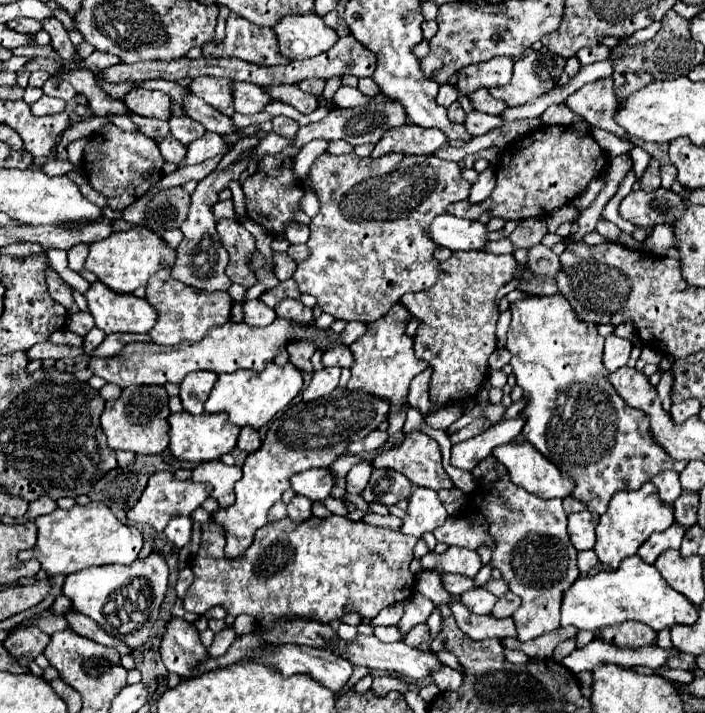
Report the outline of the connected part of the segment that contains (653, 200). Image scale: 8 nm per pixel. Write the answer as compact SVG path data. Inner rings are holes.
M643 189L631 191L619 205L619 215L639 227L655 227L657 223L673 225L681 217L685 205L671 189L645 193ZM677 203L677 211L673 209Z

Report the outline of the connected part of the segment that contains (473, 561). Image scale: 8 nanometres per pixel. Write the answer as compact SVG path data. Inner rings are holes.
M449 547L445 553L427 553L421 558L421 567L437 573L461 573L465 577L475 577L481 569L481 559L477 551L463 547Z

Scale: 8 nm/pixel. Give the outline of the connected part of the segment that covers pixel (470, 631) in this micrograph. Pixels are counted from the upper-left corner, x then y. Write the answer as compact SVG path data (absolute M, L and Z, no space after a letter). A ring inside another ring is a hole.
M453 601L450 608L453 611L453 617L457 619L459 629L471 639L517 637L513 619L497 619L493 615L473 615L463 607L461 601Z

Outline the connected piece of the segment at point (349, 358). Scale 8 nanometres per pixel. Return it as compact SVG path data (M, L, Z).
M333 345L333 347L329 347L329 351L325 351L321 363L325 367L351 367L353 365L353 355L351 355L349 347Z

